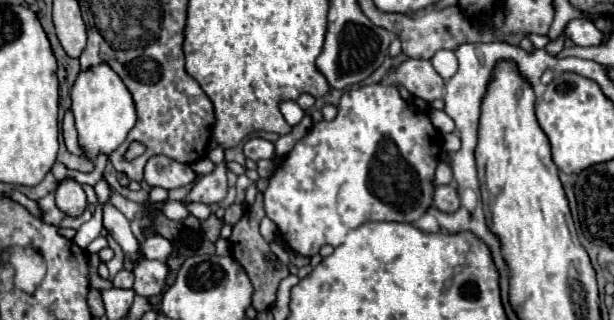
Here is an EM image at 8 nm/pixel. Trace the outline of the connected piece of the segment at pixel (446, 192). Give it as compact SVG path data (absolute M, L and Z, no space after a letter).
M454 184L438 186L434 192L434 206L442 212L456 212L460 208L460 198L458 198L456 186Z

